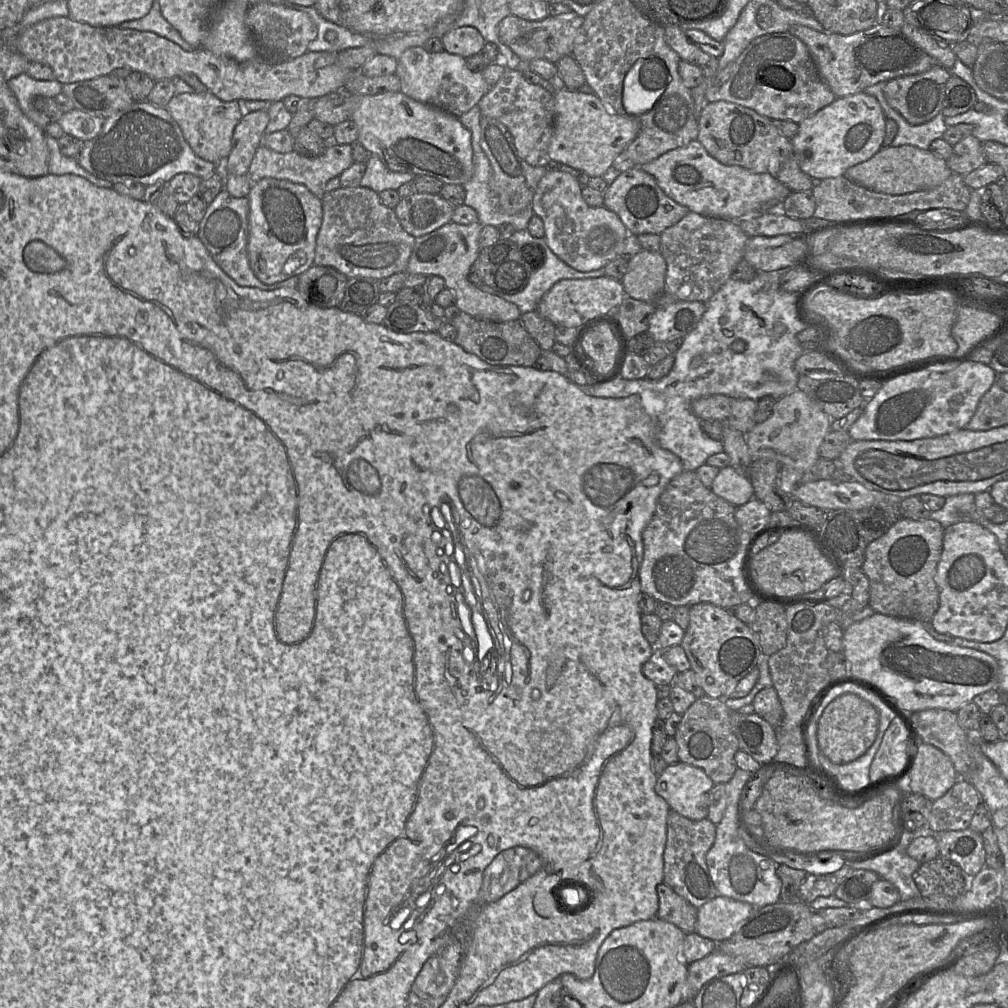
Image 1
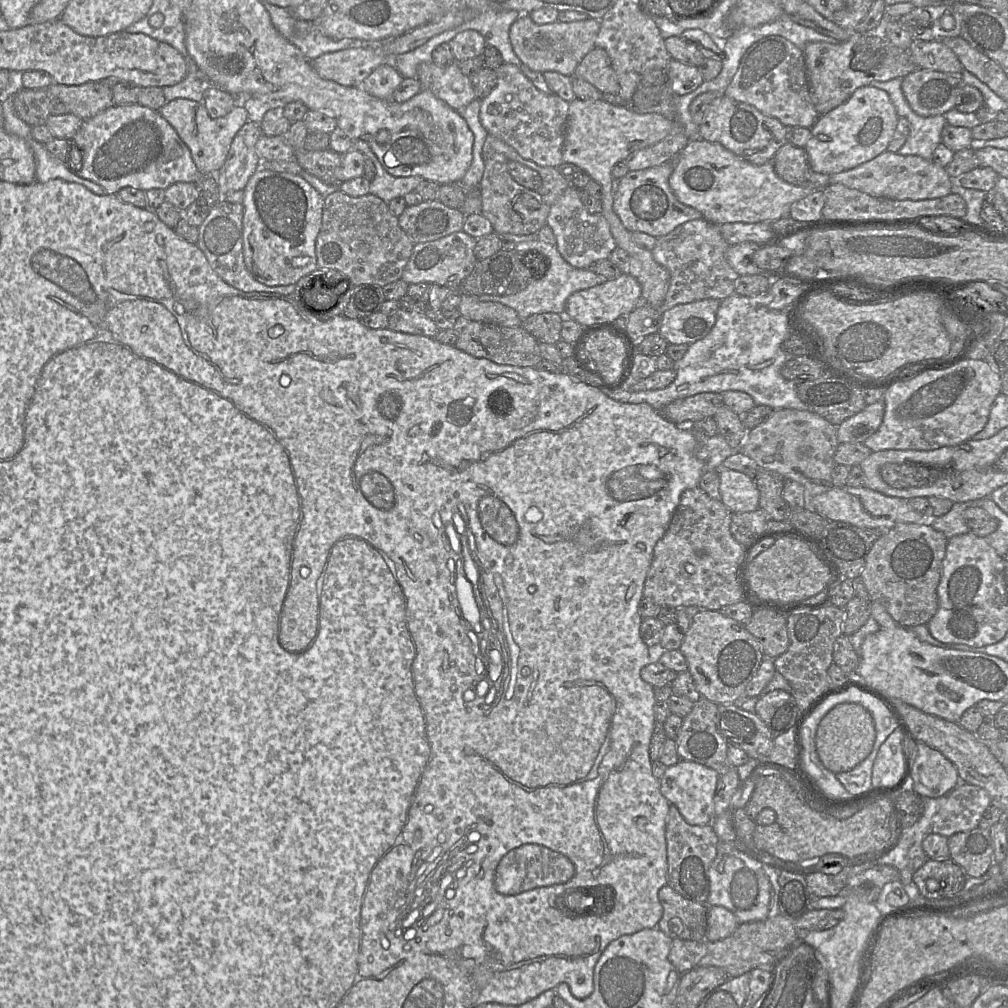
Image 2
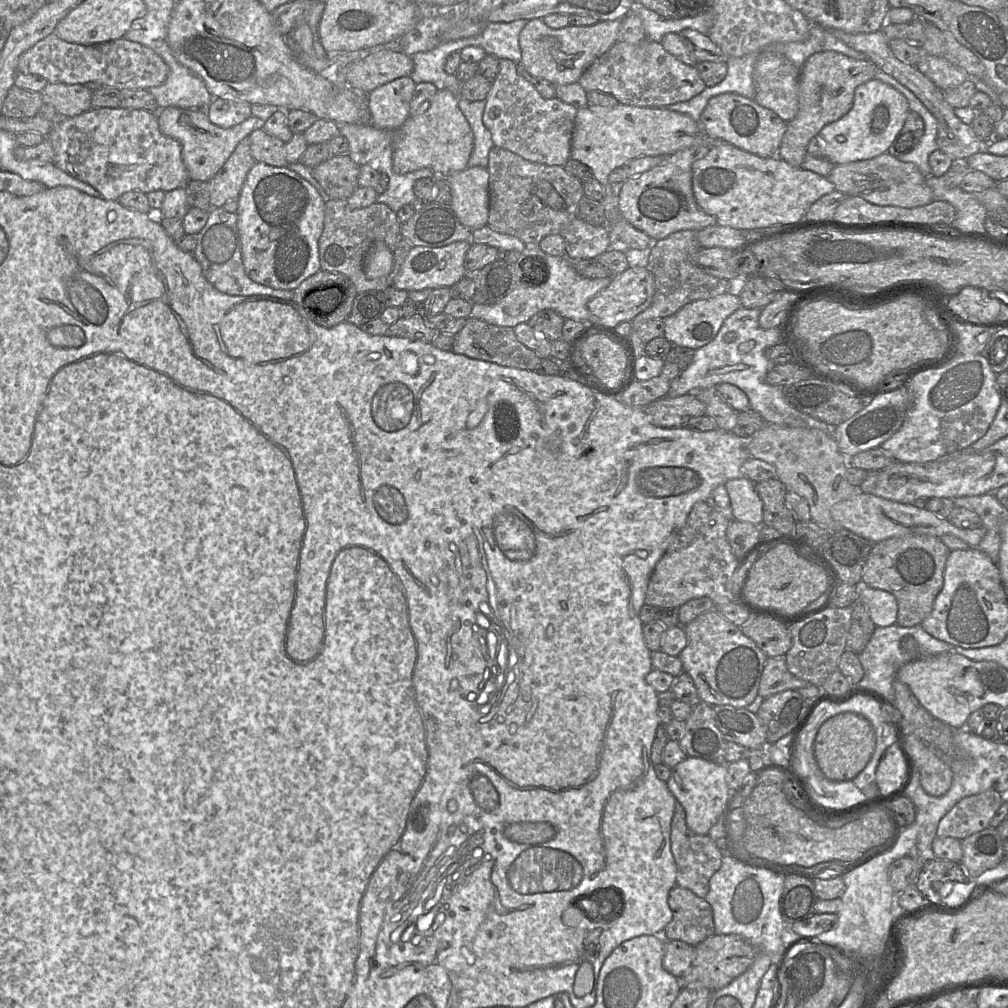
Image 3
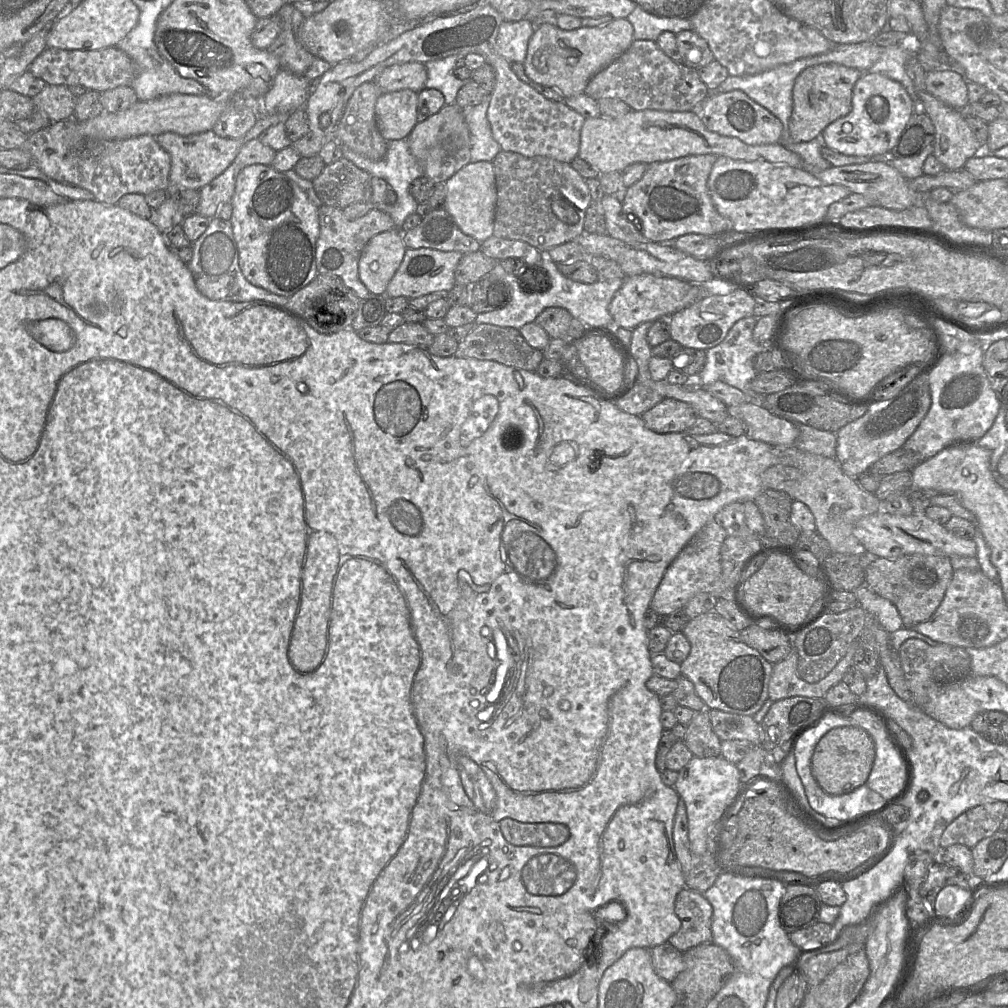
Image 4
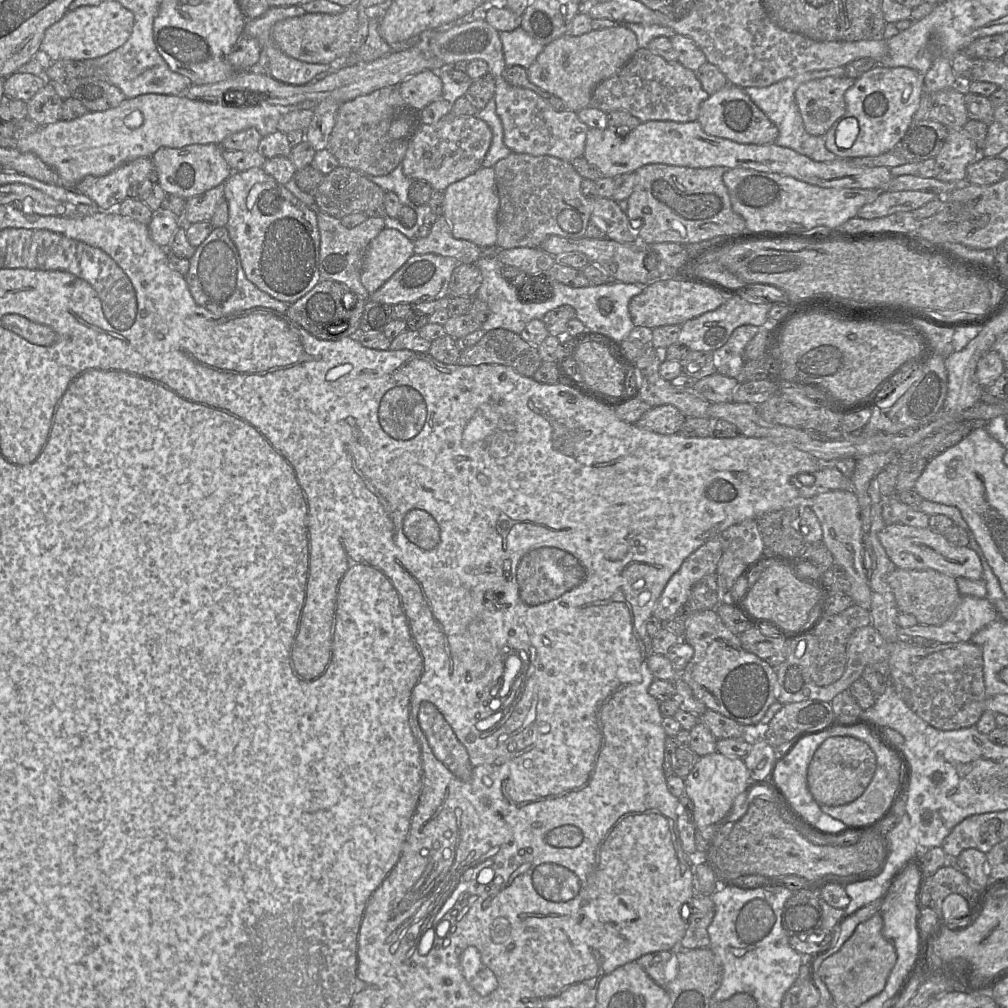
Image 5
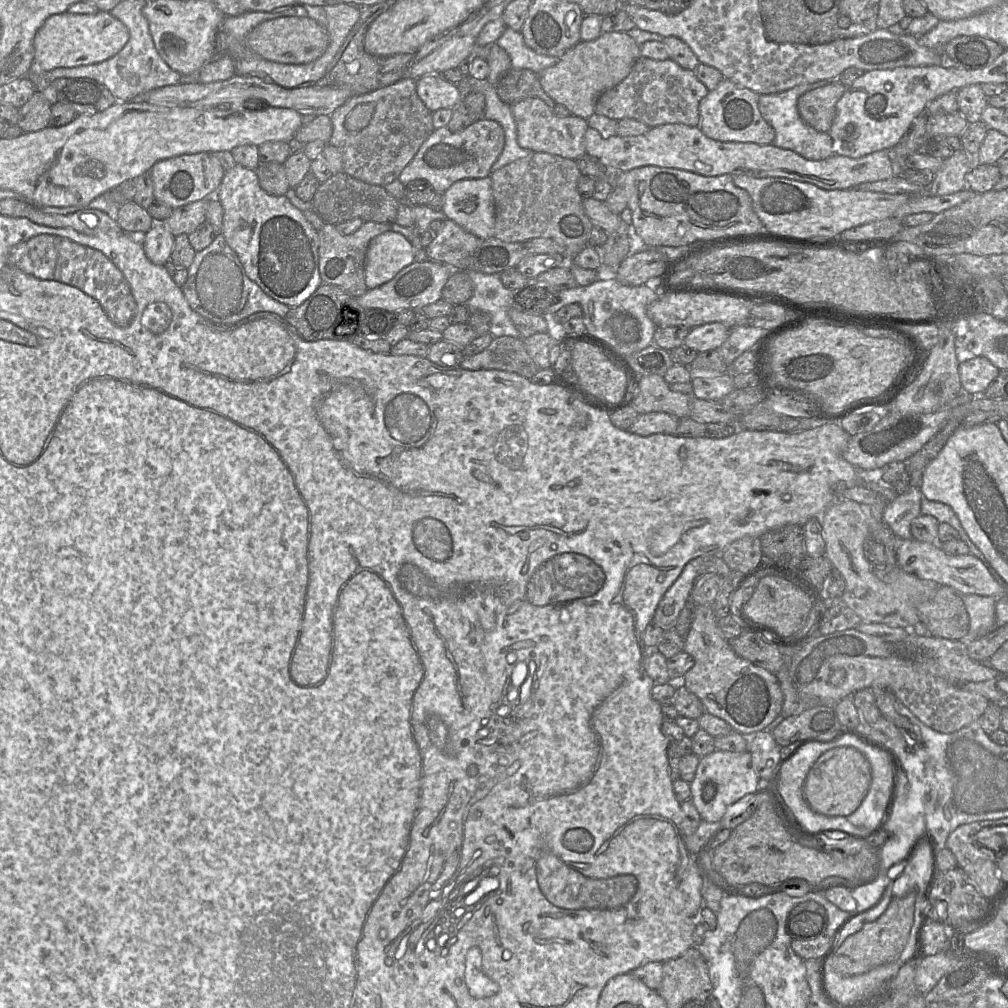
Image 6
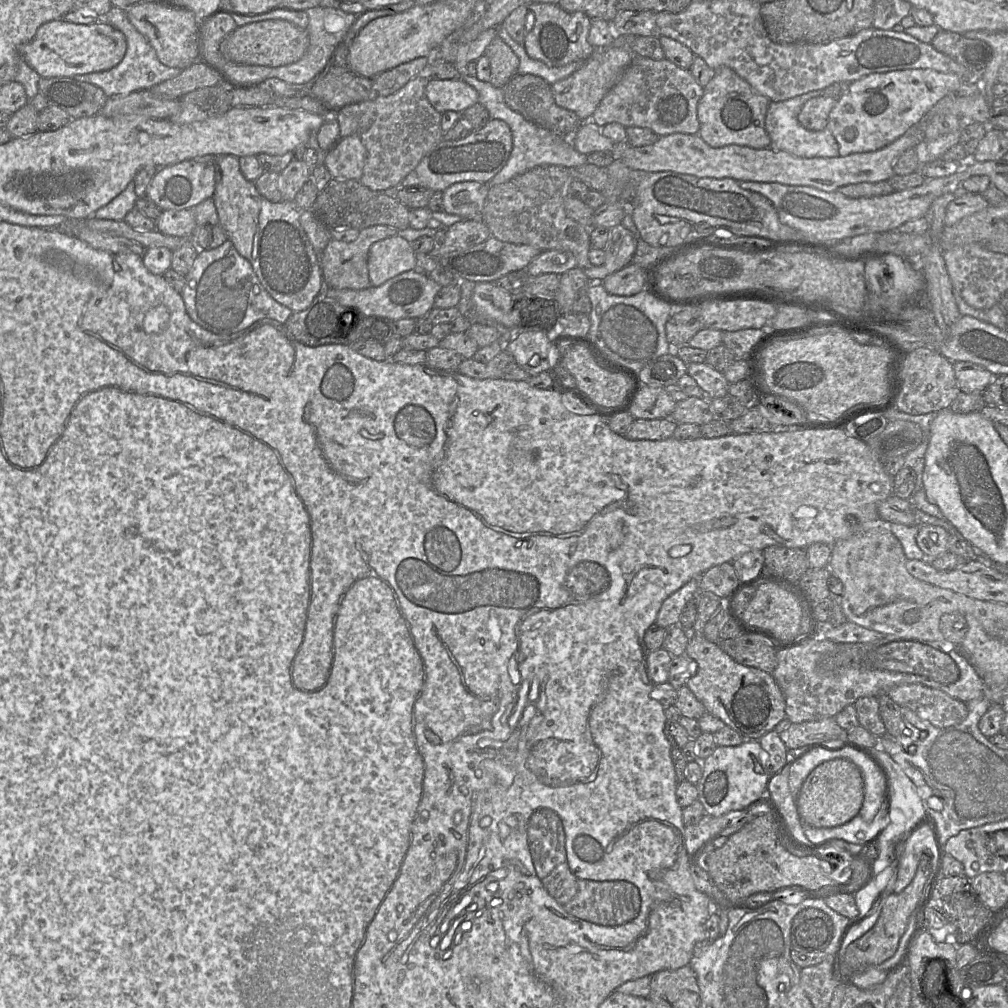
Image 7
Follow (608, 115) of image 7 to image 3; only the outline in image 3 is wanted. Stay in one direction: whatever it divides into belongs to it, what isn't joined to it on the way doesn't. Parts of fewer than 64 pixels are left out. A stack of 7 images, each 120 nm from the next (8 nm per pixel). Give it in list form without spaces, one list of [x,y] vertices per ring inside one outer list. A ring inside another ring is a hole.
[[[648,39],[636,44],[617,42],[590,65],[577,83],[586,92],[609,94],[619,104],[652,108],[686,102],[706,88],[695,66],[682,63],[660,43]]]

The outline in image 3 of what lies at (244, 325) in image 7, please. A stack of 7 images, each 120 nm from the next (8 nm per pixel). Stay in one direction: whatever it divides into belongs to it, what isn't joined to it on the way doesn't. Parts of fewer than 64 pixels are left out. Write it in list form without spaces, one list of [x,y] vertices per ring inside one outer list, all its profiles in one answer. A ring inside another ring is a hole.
[[[211,208],[208,211],[208,220],[197,234],[196,249],[193,256],[201,266],[206,280],[218,291],[236,296],[277,296],[284,299],[293,297],[292,290],[272,289],[252,281],[245,273],[242,262],[241,240],[237,227],[237,213],[230,213],[223,209]]]

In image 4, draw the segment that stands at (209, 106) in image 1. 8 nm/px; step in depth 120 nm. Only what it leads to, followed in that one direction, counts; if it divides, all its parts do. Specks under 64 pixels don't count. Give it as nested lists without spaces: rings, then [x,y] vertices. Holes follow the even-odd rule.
[[[288,114],[259,115],[254,126],[243,138],[238,139],[219,137],[212,130],[188,136],[182,136],[173,132],[158,135],[155,137],[157,142],[171,158],[169,174],[170,187],[200,190],[233,163],[240,148],[246,142],[258,138],[265,130],[280,122],[285,123]]]

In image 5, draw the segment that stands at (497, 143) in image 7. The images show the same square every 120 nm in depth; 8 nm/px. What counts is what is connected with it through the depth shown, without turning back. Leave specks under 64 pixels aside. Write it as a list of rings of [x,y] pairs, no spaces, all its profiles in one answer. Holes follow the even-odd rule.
[[[449,113],[435,124],[420,124],[409,138],[409,146],[402,161],[403,173],[411,180],[424,180],[434,190],[444,191],[450,184],[482,167],[492,137],[489,125],[476,116],[455,116]]]

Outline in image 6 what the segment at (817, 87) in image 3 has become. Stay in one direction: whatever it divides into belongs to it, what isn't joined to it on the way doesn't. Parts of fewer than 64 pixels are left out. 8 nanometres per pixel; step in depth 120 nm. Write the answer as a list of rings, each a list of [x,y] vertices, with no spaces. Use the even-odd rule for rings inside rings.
[[[831,82],[803,93],[797,101],[801,118],[819,132],[829,132],[835,115],[836,104],[847,87],[840,82]]]

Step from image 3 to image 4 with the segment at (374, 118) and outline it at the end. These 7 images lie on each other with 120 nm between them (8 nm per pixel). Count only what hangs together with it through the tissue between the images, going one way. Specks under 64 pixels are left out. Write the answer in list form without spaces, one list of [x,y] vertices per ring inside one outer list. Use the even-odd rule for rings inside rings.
[[[403,89],[382,93],[375,104],[375,117],[381,135],[387,140],[406,139],[418,123],[418,93]]]

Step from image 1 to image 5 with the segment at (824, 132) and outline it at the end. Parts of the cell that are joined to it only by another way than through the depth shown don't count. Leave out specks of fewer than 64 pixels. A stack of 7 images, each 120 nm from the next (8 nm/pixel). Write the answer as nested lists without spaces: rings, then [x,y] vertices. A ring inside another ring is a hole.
[[[880,65],[862,74],[845,93],[845,115],[824,135],[826,148],[838,159],[878,156],[893,150],[919,108],[924,77],[911,68]]]

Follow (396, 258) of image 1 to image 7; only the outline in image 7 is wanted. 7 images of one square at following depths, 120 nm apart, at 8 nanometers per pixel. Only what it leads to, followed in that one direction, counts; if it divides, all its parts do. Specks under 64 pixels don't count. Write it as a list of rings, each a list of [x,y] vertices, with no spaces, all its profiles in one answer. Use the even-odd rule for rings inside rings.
[[[375,225],[360,230],[352,242],[331,239],[319,255],[319,266],[324,279],[324,288],[362,290],[371,286],[368,272],[370,247],[377,241],[397,235],[395,228],[387,225]]]

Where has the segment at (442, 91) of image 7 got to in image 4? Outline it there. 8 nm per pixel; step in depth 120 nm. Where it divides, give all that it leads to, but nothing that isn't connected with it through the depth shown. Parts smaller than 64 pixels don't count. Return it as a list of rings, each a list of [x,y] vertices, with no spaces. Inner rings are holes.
[[[407,62],[385,68],[374,80],[382,92],[410,89],[416,93],[425,88],[427,69],[424,63]]]

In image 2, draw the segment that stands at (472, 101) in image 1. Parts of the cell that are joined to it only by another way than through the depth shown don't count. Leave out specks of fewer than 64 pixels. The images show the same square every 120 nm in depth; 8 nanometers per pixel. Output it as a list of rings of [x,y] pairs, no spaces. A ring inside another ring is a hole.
[[[433,61],[422,63],[417,70],[422,90],[430,90],[454,110],[467,106],[476,99],[470,77],[464,75],[459,62],[441,67]]]

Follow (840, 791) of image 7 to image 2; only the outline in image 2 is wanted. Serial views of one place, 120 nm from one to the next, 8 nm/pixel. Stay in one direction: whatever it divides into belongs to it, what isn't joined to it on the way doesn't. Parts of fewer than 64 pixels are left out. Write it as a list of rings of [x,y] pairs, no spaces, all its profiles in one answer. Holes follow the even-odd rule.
[[[854,702],[837,704],[820,722],[816,733],[816,748],[822,764],[837,774],[849,771],[866,759],[876,739],[874,719],[869,710]]]

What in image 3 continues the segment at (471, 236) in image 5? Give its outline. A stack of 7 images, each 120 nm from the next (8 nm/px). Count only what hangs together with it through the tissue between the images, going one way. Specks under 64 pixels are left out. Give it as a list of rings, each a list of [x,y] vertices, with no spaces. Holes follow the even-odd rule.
[[[481,166],[467,167],[445,178],[451,189],[451,208],[470,230],[488,225],[489,173]]]

